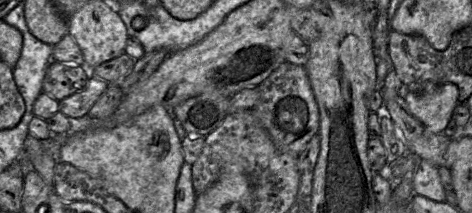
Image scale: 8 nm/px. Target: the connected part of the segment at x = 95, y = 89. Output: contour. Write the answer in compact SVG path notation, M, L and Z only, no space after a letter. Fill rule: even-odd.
M91 77L82 90L59 101L59 111L71 120L86 116L109 85L102 79Z

